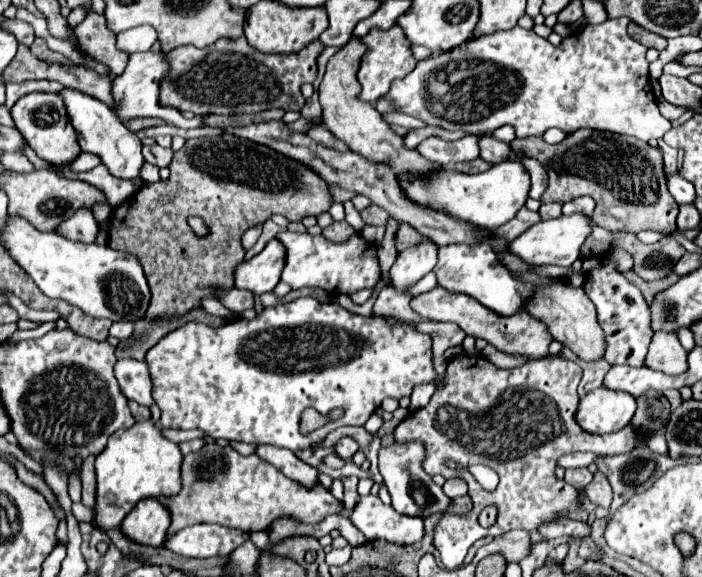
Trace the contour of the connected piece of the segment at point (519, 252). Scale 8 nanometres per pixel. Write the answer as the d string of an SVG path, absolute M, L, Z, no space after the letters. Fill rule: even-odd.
M582 214L560 216L556 220L542 220L542 222L534 224L532 228L528 228L526 232L522 232L518 238L514 238L508 244L508 252L518 256L520 260L524 260L526 264L556 264L556 266L570 268L574 264L574 260L578 258L580 246L584 244L586 236L590 234L588 222L590 222L590 218L582 216Z

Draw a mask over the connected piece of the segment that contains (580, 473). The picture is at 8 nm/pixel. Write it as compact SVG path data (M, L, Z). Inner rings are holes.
M570 468L565 471L564 480L576 489L584 488L593 479L587 468Z

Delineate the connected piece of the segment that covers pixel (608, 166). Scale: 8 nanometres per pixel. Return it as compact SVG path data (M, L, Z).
M580 128L580 132L566 134L566 140L560 144L546 144L540 136L530 136L524 140L512 140L510 142L512 152L524 152L526 156L536 158L548 172L548 188L540 202L570 202L580 196L590 196L596 202L596 214L594 220L598 226L608 230L626 230L626 232L640 232L640 230L654 230L662 234L676 232L676 216L678 216L678 204L668 196L666 188L666 174L664 174L664 162L662 162L662 148L654 148L648 142L636 140L634 136L620 136L612 132L596 132L588 128Z

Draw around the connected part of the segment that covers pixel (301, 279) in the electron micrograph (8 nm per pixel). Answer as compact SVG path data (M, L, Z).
M290 230L278 232L276 240L280 240L286 248L286 264L282 270L282 282L288 286L304 288L324 288L330 294L352 294L364 288L374 288L380 278L378 270L378 256L376 250L358 234L352 236L344 244L330 244L324 236L310 236L310 234L296 234Z

